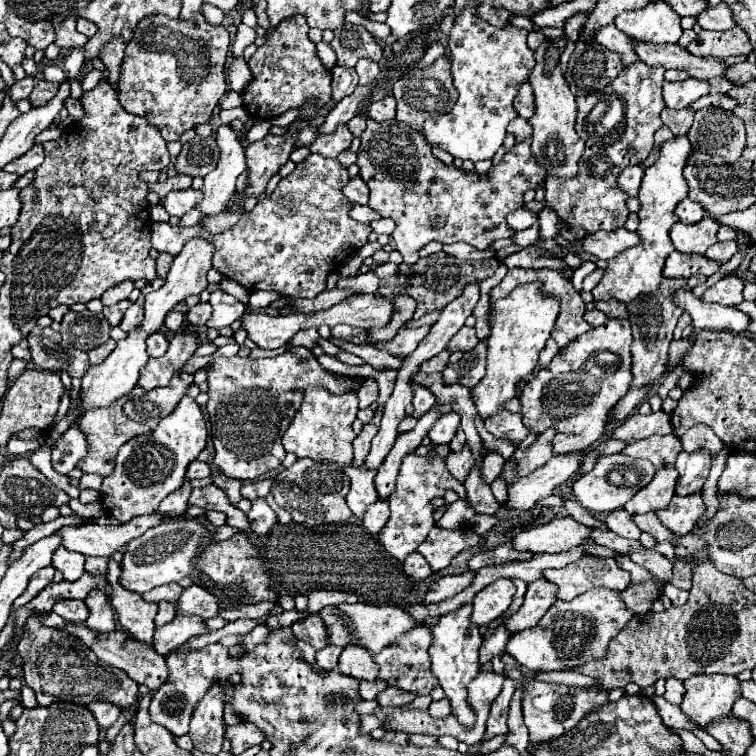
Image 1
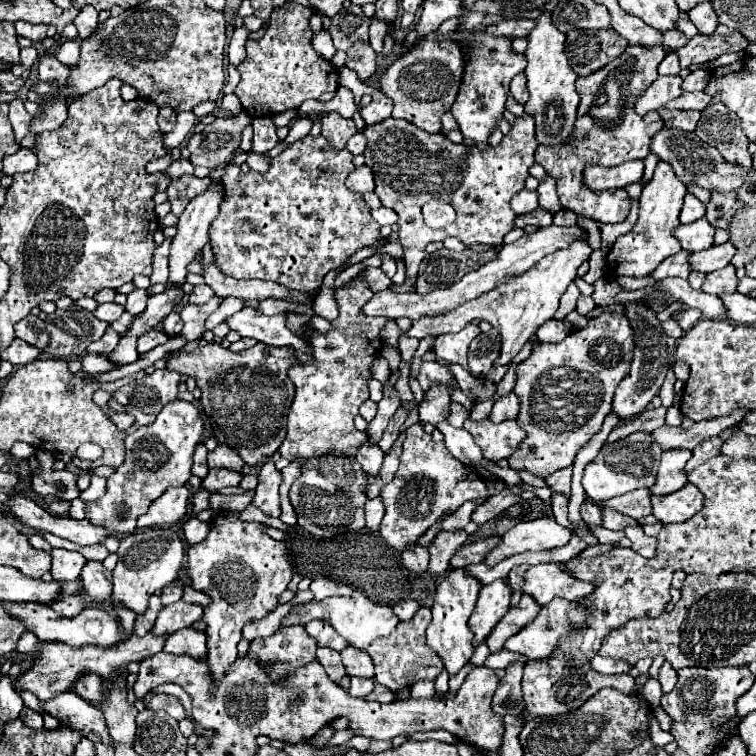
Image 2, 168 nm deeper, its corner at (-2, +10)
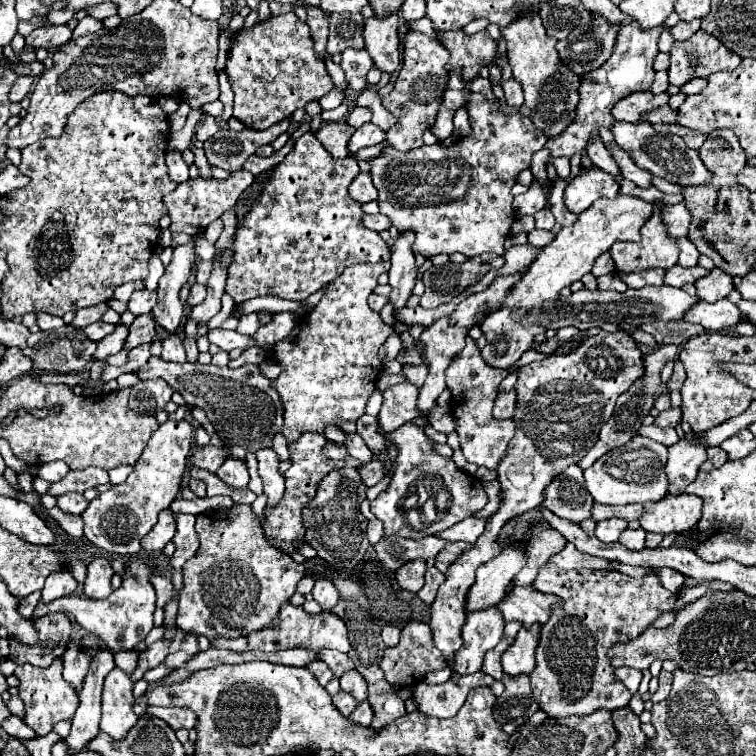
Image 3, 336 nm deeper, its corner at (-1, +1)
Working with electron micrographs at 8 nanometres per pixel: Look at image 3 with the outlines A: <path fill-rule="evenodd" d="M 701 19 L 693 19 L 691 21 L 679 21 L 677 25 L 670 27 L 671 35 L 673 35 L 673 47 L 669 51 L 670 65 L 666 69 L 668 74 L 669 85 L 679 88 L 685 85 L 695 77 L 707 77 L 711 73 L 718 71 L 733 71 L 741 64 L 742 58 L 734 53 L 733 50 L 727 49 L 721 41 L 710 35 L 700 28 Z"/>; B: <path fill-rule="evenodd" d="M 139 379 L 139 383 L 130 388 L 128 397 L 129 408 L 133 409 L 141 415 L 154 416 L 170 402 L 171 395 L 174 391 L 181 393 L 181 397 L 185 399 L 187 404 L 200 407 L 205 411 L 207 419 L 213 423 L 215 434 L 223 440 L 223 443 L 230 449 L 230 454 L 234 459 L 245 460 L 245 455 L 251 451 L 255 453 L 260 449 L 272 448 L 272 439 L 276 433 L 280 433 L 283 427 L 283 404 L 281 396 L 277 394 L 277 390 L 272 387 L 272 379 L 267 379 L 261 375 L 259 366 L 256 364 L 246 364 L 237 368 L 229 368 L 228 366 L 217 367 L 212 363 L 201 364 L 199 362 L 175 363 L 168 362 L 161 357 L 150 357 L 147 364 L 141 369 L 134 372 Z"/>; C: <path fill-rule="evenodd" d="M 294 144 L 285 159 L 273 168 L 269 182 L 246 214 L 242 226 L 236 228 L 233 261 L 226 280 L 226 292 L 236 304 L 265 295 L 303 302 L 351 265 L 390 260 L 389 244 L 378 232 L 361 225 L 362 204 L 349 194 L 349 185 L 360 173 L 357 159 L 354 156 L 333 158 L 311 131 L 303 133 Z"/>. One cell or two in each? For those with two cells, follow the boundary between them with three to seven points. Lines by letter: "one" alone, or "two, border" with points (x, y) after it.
A: two, border (700, 28), (686, 40), (674, 41)
B: two, border (141, 380), (159, 377), (174, 390)
C: one

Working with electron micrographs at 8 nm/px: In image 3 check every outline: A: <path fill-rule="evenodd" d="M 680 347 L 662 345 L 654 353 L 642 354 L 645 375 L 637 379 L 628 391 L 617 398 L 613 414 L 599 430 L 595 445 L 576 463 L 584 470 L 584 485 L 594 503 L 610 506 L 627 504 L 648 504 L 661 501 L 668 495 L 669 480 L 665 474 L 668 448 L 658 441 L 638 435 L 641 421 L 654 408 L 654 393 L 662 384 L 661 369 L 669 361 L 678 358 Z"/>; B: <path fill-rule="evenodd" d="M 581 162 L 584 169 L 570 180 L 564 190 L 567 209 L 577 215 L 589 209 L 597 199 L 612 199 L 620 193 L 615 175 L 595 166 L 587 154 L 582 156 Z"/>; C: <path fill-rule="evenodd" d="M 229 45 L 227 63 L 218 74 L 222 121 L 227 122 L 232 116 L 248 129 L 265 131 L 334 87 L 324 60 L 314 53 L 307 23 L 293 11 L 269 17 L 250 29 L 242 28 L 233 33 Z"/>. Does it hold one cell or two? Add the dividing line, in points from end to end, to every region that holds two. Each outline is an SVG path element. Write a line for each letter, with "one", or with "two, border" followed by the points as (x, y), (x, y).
A: two, border (637, 434), (625, 444), (616, 446), (602, 454), (584, 470)
B: one
C: two, border (221, 70), (224, 72), (233, 94), (232, 115)

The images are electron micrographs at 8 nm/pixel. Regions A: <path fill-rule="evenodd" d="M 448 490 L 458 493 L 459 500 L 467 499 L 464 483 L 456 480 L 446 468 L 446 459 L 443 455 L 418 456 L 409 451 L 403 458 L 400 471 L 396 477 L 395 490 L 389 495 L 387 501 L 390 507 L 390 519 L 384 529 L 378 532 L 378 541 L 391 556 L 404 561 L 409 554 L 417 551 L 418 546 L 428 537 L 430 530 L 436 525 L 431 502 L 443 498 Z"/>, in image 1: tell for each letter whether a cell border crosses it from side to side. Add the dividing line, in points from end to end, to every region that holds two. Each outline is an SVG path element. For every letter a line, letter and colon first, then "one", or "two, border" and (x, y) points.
A: one

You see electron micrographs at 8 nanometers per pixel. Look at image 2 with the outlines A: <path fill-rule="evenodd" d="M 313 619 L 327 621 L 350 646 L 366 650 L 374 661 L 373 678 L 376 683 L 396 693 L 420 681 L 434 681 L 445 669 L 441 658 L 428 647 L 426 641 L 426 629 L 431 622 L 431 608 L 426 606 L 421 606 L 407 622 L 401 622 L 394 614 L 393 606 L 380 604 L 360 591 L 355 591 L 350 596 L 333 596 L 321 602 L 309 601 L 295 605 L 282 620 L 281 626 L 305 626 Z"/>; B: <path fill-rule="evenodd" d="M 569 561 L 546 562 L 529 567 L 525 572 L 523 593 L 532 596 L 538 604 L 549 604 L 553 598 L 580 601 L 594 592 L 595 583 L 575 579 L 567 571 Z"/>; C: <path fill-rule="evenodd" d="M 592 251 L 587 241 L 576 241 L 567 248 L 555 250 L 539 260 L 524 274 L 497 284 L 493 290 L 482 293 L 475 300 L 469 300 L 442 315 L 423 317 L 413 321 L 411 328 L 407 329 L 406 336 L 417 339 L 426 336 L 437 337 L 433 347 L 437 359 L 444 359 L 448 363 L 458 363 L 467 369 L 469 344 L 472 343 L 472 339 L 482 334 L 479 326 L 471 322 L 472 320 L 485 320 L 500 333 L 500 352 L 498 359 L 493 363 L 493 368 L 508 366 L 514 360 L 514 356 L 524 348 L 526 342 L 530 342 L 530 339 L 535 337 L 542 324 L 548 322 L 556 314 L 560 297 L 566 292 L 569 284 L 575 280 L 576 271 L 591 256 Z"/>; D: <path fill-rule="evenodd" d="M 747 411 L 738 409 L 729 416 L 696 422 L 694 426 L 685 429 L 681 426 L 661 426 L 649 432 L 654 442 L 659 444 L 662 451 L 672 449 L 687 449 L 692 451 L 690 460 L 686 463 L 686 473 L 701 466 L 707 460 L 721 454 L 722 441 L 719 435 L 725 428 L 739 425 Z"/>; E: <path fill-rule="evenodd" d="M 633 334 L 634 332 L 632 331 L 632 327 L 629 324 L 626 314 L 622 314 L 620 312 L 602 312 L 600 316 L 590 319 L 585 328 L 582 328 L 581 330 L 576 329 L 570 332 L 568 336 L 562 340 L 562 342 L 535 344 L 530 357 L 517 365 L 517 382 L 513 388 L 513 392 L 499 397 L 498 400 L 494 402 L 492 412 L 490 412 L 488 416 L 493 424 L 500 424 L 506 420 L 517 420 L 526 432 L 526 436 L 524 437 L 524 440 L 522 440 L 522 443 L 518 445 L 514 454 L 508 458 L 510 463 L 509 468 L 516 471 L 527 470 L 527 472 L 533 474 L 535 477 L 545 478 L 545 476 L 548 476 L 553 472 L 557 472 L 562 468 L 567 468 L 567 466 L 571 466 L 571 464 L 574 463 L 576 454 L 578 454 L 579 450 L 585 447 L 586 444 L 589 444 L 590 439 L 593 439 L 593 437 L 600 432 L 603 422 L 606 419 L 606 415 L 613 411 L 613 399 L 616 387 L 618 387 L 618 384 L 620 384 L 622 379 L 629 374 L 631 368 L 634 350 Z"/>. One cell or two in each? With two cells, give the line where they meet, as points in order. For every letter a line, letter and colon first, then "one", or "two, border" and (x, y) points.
A: two, border (400, 622), (388, 635), (378, 637), (366, 650)
B: one
C: two, border (470, 323), (468, 322), (458, 331), (442, 333), (436, 336)
D: two, border (718, 436), (712, 435), (690, 450)
E: two, border (513, 390), (519, 402), (517, 419)

